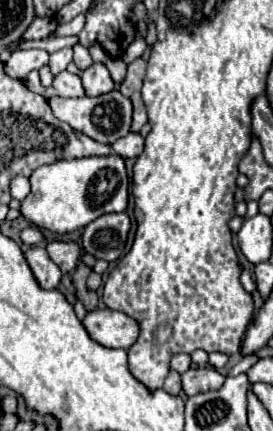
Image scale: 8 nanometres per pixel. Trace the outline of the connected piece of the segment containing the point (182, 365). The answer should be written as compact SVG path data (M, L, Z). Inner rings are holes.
M174 354L172 356L172 360L170 360L170 368L172 370L176 370L176 372L180 372L180 374L184 374L188 368L190 368L190 360L188 360L190 356L188 354Z

